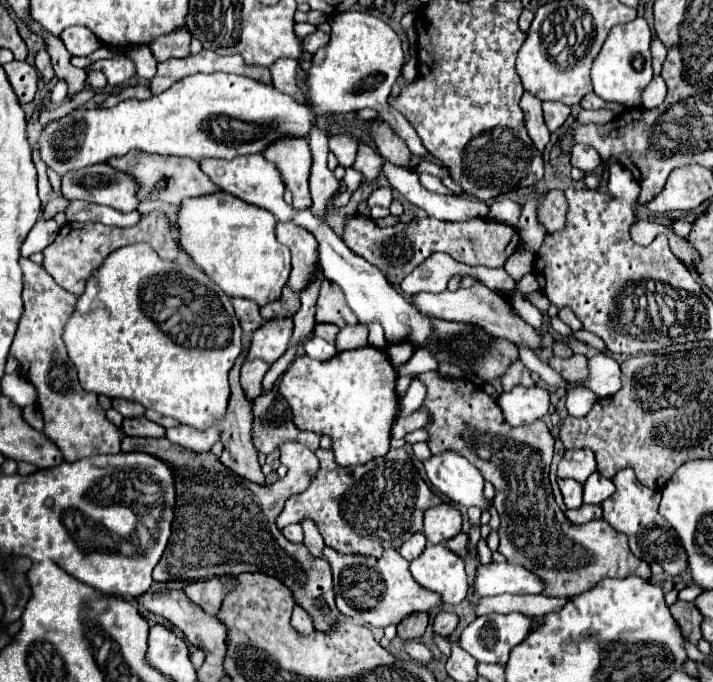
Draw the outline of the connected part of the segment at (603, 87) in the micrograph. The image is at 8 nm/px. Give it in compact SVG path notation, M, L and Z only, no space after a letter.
M635 17L633 21L625 25L615 25L599 51L595 65L591 69L593 89L595 93L605 101L621 103L623 107L641 107L641 93L653 79L653 67L651 67L651 29L645 17Z

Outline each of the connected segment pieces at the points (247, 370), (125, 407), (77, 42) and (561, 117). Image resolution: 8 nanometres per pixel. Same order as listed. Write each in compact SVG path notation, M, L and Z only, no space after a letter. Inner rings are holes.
M261 359L245 361L245 365L241 367L241 387L249 401L253 401L261 395L261 381L263 381L267 369L269 369L269 365Z
M113 399L113 409L117 409L123 417L143 417L145 407L137 405L135 401L125 401L125 399Z
M77 25L67 27L59 37L71 55L91 55L101 47L101 41L97 41L89 29Z
M545 101L543 103L543 117L545 117L545 123L549 127L549 131L557 131L563 127L563 123L567 121L569 117L569 107L567 105L561 105L561 103L549 103Z

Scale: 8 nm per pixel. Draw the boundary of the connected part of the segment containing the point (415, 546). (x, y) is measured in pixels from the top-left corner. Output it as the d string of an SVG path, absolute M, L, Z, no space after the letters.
M415 533L409 541L405 541L405 543L403 543L403 547L399 549L399 553L401 553L407 561L413 561L415 557L419 557L419 555L421 555L421 551L425 549L425 545L427 545L425 535L423 535L423 533Z

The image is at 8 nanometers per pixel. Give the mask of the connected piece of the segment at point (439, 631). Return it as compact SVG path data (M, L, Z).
M439 611L437 617L433 619L433 631L439 637L449 637L453 629L457 627L457 615L453 611Z

